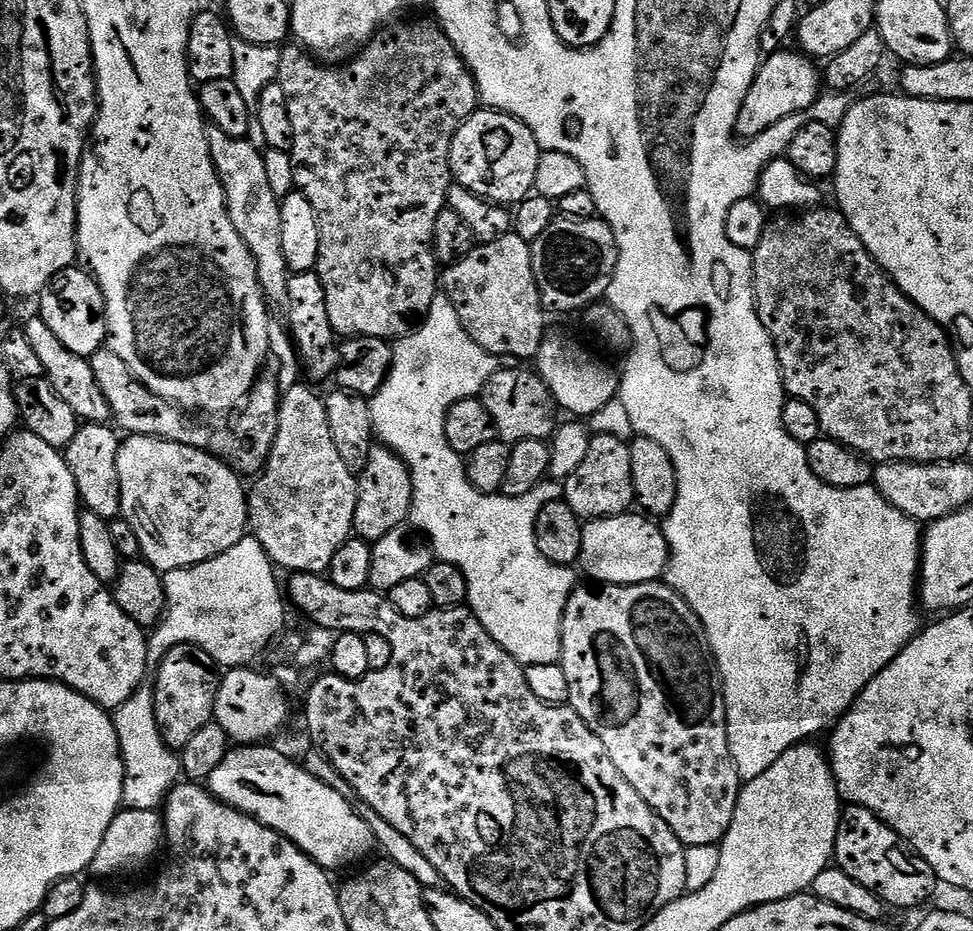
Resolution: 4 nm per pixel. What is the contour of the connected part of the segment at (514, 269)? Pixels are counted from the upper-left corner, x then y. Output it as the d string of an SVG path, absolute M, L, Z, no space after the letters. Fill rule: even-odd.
M515 234L489 244L477 243L466 258L447 265L442 272L442 292L458 310L458 322L482 350L490 355L512 355L517 362L536 357L546 335L546 309L534 278L531 243Z

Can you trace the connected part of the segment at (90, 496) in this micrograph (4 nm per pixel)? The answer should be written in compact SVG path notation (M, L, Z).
M84 422L74 438L70 438L68 447L63 449L64 460L70 466L70 474L74 474L74 482L78 486L81 505L109 522L120 516L122 506L122 490L118 482L118 450L121 443L115 427Z

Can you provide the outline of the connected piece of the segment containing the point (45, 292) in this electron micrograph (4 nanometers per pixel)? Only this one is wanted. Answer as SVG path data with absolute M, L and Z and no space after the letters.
M73 266L59 272L48 283L48 286L40 291L38 303L40 303L39 319L46 322L46 326L54 334L54 338L58 338L58 342L62 342L62 346L66 346L66 350L85 358L91 358L95 352L101 351L105 347L108 338L108 323L104 317L104 295L96 284L96 279L83 267Z

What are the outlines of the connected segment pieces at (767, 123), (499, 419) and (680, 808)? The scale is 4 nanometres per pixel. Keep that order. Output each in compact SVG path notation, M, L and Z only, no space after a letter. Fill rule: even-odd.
M781 50L771 53L761 63L759 70L756 71L754 82L750 86L750 90L746 94L746 98L742 102L742 110L738 114L738 122L736 123L735 135L743 138L745 141L752 142L760 136L767 133L778 122L789 120L791 116L800 116L804 111L815 102L820 96L820 88L822 89L822 72L819 67L815 68L813 61L805 56L799 50Z
M528 366L504 368L486 382L479 400L490 410L496 435L511 446L527 440L547 441L558 427L558 405L540 373Z
M667 582L650 584L602 584L599 586L577 586L572 589L572 596L562 618L560 631L559 663L564 668L568 683L567 703L602 738L602 746L606 746L606 754L610 754L610 762L618 766L618 774L642 794L642 798L660 815L662 822L674 830L674 834L689 848L701 848L711 844L719 845L730 830L730 822L734 822L734 806L738 806L742 781L738 774L738 766L730 754L728 741L728 723L726 722L726 702L724 701L724 684L720 681L720 671L712 653L706 630L694 614L694 610L672 589Z

